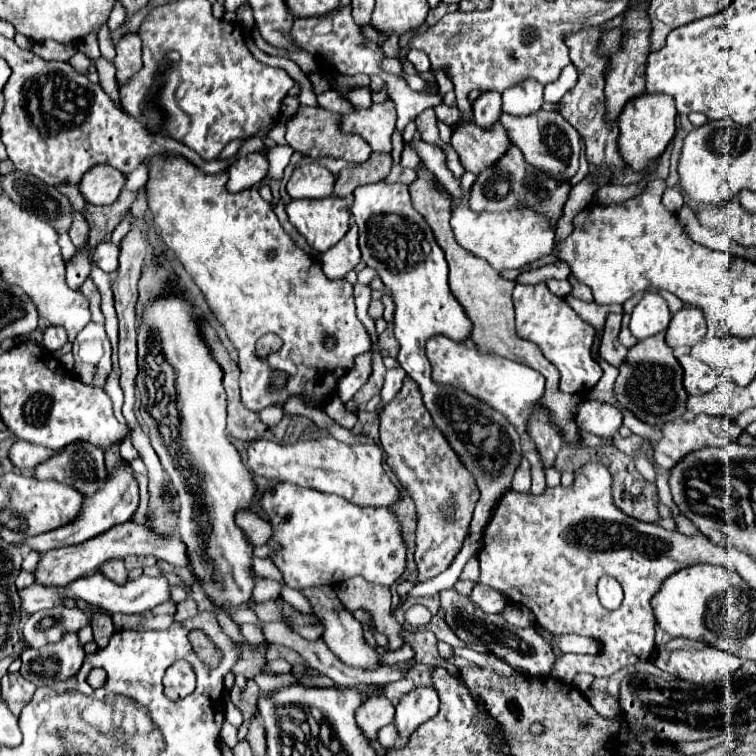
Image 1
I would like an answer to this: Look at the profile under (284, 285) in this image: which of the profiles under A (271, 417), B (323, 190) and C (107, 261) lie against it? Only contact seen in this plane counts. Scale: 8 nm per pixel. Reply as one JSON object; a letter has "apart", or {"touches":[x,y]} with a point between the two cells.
{"A":{"touches":[270,405]},"B":"apart","C":"apart"}

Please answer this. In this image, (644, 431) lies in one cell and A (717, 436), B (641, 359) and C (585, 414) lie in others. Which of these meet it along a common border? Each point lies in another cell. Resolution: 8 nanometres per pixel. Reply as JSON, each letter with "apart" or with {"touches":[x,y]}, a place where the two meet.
{"A":{"touches":[661,436]},"B":{"touches":[639,418]},"C":{"touches":[622,415]}}

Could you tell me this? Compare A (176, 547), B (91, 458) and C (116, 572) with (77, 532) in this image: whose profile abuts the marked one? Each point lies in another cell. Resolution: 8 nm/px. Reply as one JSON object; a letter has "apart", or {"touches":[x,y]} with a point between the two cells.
{"A":{"touches":[87,540]},"B":{"touches":[99,488]},"C":"apart"}

